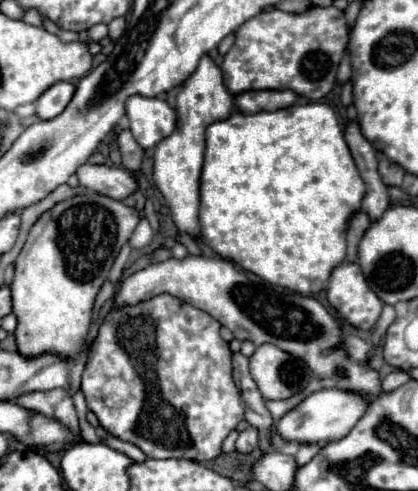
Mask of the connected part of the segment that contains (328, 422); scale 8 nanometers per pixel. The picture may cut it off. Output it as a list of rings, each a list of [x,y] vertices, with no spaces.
[[[324,388],[310,394],[302,404],[298,404],[294,410],[282,416],[276,430],[288,442],[318,442],[320,446],[324,446],[330,440],[340,440],[342,436],[346,436],[346,432],[350,432],[350,428],[354,428],[354,424],[366,412],[368,402],[368,396],[358,392]]]

